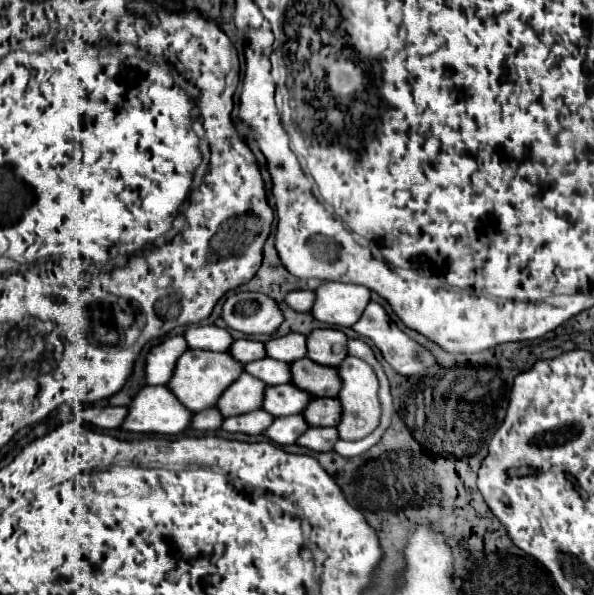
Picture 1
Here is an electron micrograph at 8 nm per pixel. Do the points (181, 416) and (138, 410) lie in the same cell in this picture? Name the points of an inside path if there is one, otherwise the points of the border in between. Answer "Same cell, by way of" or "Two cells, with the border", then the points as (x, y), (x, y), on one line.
Same cell, by way of (144, 409)

